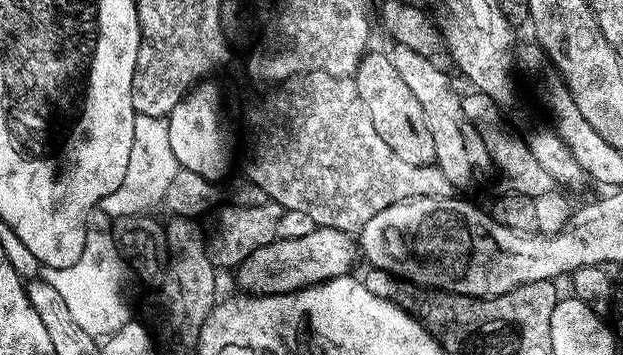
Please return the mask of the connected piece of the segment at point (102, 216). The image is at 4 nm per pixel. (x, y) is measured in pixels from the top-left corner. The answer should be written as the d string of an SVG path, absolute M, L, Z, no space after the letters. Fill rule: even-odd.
M98 203L91 204L86 210L84 245L78 254L78 258L74 258L74 262L70 262L61 268L41 267L39 283L46 285L50 290L54 290L54 294L58 294L58 298L66 306L68 315L72 317L78 327L85 328L93 334L115 332L116 328L122 326L122 322L129 320L140 307L141 277L138 275L135 266L126 258L126 254L122 254L122 250L118 250L118 246L114 242L112 213Z

